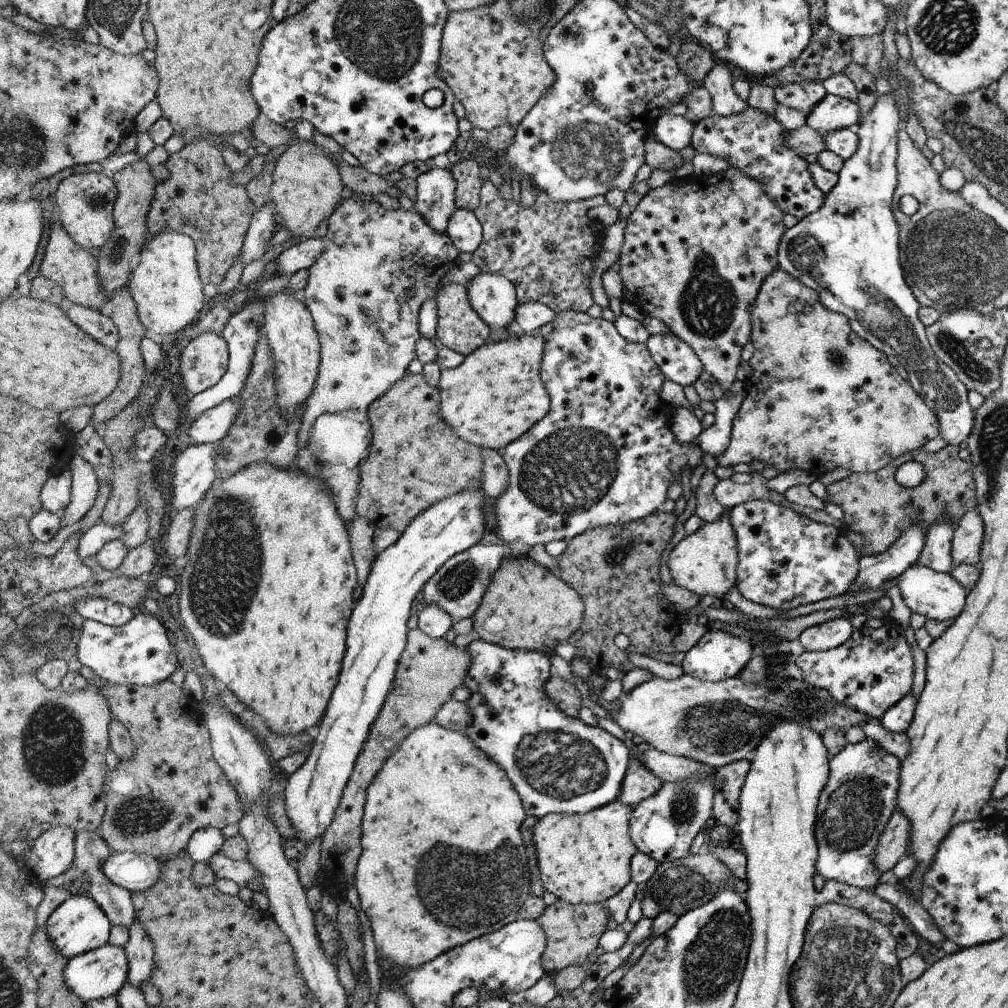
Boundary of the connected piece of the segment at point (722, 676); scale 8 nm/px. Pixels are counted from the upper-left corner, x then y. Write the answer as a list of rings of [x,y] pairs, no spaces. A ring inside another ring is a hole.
[[[712,629],[707,631],[698,644],[685,654],[682,666],[685,674],[715,683],[739,676],[742,669],[749,664],[755,654],[754,645],[748,638],[740,638],[726,631]]]

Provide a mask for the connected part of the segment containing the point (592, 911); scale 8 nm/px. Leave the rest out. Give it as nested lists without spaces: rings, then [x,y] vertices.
[[[557,899],[557,901],[545,908],[545,911],[535,920],[540,924],[541,929],[545,933],[546,946],[541,952],[541,963],[543,969],[548,974],[556,974],[559,970],[565,969],[570,964],[581,965],[588,960],[590,953],[596,950],[600,936],[606,930],[606,922],[608,922],[608,908],[603,903],[578,903],[570,904],[569,902]]]

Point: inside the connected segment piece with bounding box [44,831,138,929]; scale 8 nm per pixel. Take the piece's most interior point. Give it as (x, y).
(87, 876)

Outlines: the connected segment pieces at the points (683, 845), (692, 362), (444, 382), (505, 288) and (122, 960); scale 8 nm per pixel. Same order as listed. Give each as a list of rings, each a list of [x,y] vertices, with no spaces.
[[[690,777],[680,782],[663,781],[661,789],[634,807],[630,825],[633,842],[641,853],[651,856],[658,864],[672,863],[688,855],[692,840],[712,816],[712,779]]]
[[[654,335],[649,337],[647,346],[653,353],[662,374],[680,386],[694,384],[702,374],[704,366],[693,348],[677,335]]]
[[[521,334],[517,342],[481,346],[459,367],[442,370],[437,386],[442,418],[460,438],[502,452],[549,413],[550,394],[540,376],[545,349],[546,337]]]
[[[480,273],[467,284],[469,299],[490,326],[505,329],[517,314],[514,283],[498,273]]]
[[[108,943],[102,948],[81,954],[71,959],[66,969],[67,983],[86,1002],[118,996],[130,981],[131,962],[126,947]]]

